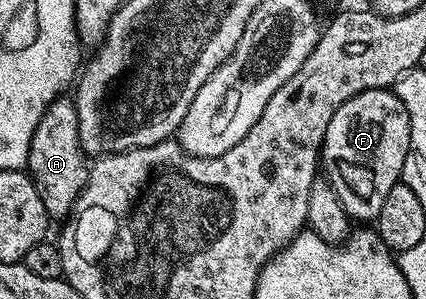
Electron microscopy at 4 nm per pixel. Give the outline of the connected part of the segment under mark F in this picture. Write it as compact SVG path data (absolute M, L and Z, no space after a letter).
M390 88L366 89L353 95L353 99L341 103L333 119L329 119L323 136L321 169L324 174L327 172L325 180L333 187L347 216L359 223L371 223L385 204L385 195L389 195L389 191L400 184L405 155L409 155L409 111L405 111L405 104Z

